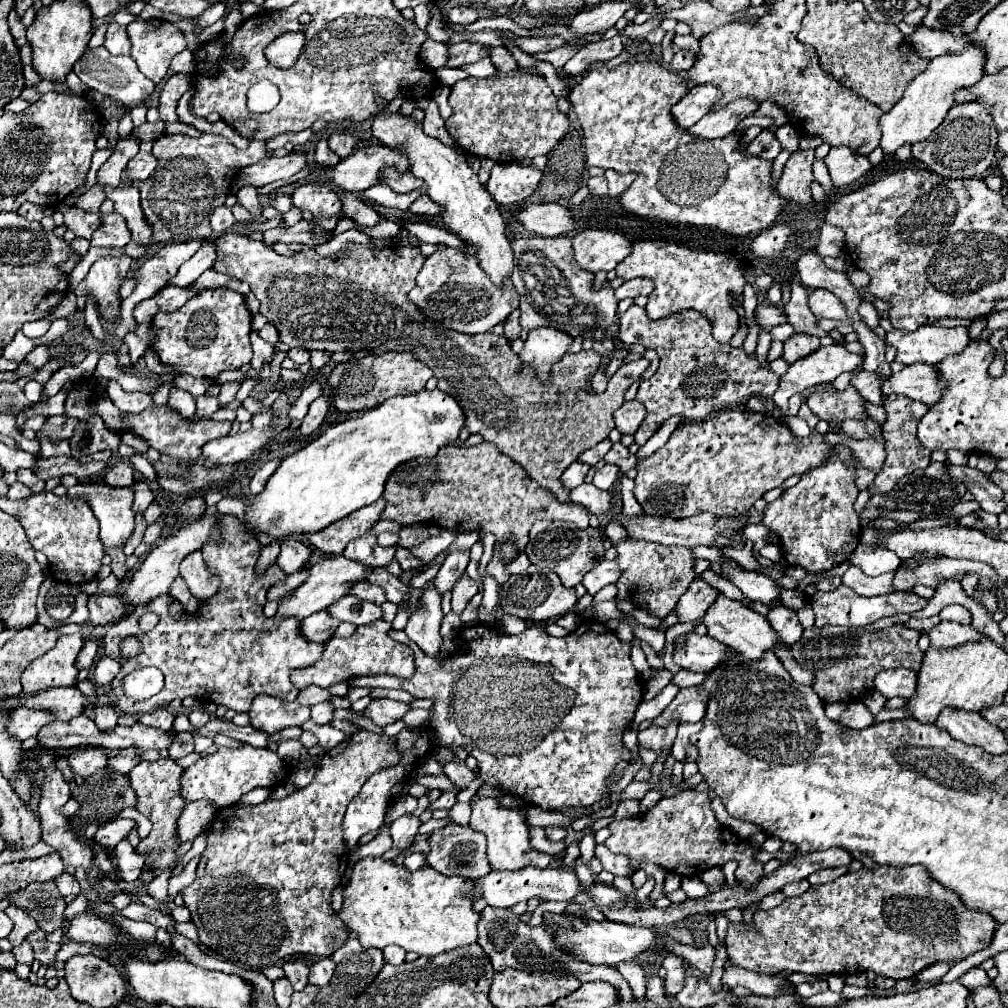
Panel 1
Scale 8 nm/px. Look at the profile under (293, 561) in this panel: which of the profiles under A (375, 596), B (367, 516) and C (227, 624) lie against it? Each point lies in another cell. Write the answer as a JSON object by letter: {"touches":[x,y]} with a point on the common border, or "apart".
{"A":"apart","B":{"touches":[310,545]},"C":{"touches":[280,569]}}

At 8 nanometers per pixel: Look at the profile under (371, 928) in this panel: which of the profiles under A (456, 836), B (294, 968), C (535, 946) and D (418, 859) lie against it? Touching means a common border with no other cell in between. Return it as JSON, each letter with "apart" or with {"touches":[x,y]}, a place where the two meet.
{"A":{"touches":[449,875]},"B":"apart","C":{"touches":[477,927]},"D":{"touches":[412,870]}}

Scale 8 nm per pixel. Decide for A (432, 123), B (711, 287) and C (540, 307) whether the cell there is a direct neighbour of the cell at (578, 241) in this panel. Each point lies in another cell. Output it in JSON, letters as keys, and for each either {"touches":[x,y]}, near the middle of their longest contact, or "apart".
{"A":"apart","B":{"touches":[626,256]},"C":{"touches":[575,260]}}

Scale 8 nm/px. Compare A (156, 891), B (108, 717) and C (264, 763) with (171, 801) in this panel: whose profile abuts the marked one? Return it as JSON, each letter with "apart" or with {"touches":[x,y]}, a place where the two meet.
{"A":{"touches":[169,868]},"B":"apart","C":{"touches":[180,787]}}

